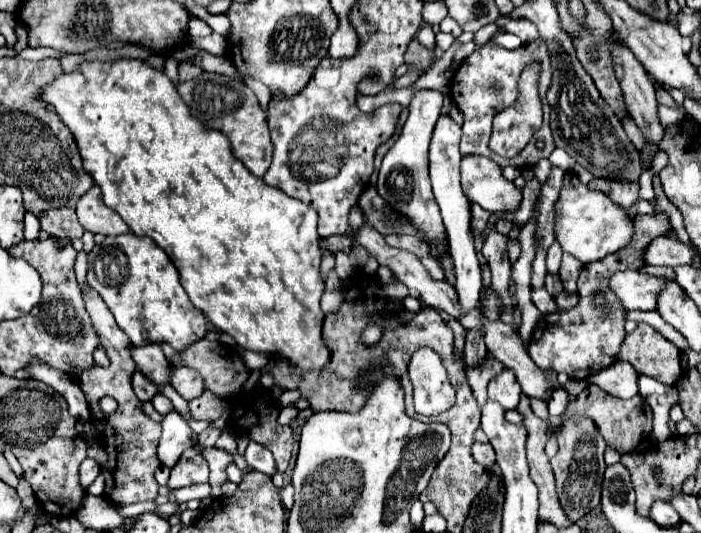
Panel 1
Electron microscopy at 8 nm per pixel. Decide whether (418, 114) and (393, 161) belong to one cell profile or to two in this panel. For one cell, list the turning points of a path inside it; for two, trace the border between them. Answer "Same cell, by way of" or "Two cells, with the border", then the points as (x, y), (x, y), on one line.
Same cell, by way of (418, 142)

